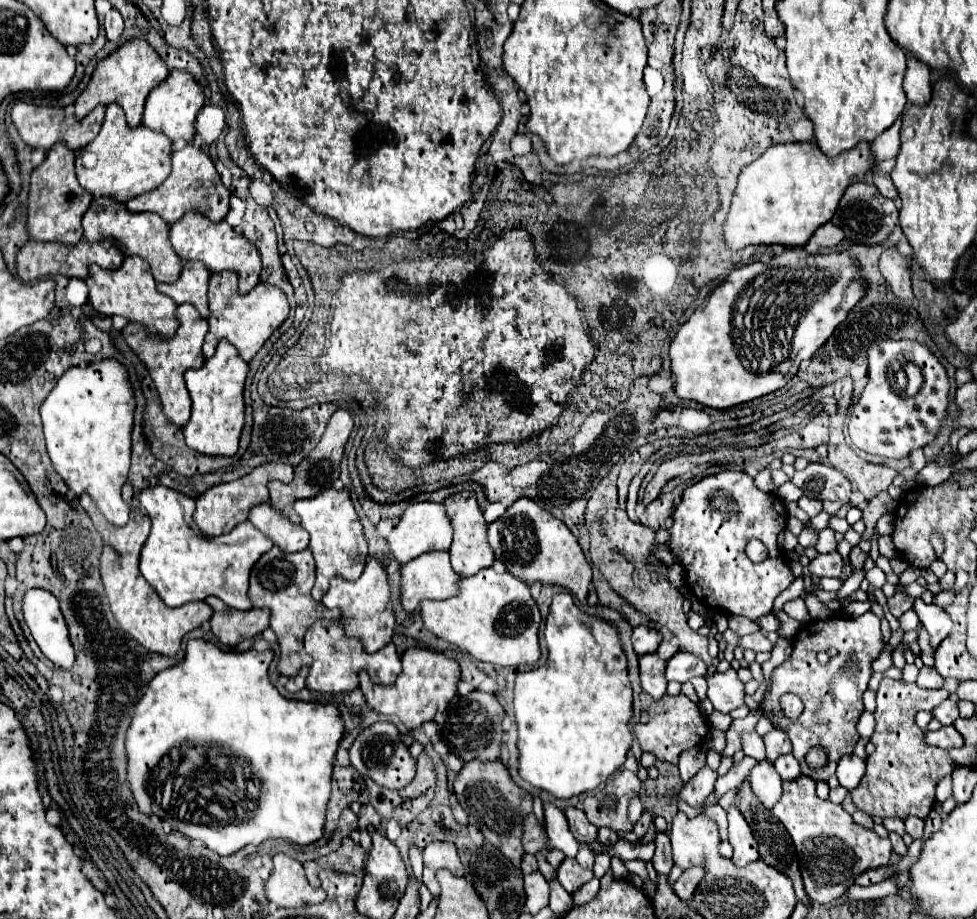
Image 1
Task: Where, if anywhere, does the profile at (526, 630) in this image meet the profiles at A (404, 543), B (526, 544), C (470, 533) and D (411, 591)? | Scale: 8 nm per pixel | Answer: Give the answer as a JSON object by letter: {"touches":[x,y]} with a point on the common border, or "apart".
{"A":"apart","B":{"touches":[516,576]},"C":{"touches":[476,573]},"D":{"touches":[443,598]}}

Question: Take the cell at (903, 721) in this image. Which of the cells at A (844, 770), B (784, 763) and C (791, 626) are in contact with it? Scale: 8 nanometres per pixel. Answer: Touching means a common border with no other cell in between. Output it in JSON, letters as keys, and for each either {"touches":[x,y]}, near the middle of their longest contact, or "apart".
{"A":{"touches":[862,777]},"B":"apart","C":"apart"}

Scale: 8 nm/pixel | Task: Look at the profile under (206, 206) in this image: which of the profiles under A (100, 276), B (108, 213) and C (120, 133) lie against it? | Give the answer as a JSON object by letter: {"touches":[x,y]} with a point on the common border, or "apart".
{"A":"apart","B":{"touches":[147,211]},"C":{"touches":[156,185]}}

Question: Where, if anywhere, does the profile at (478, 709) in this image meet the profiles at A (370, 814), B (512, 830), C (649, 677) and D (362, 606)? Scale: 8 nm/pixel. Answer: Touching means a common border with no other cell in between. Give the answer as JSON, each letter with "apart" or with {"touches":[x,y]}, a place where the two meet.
{"A":"apart","B":{"touches":[481,760]},"C":"apart","D":"apart"}

